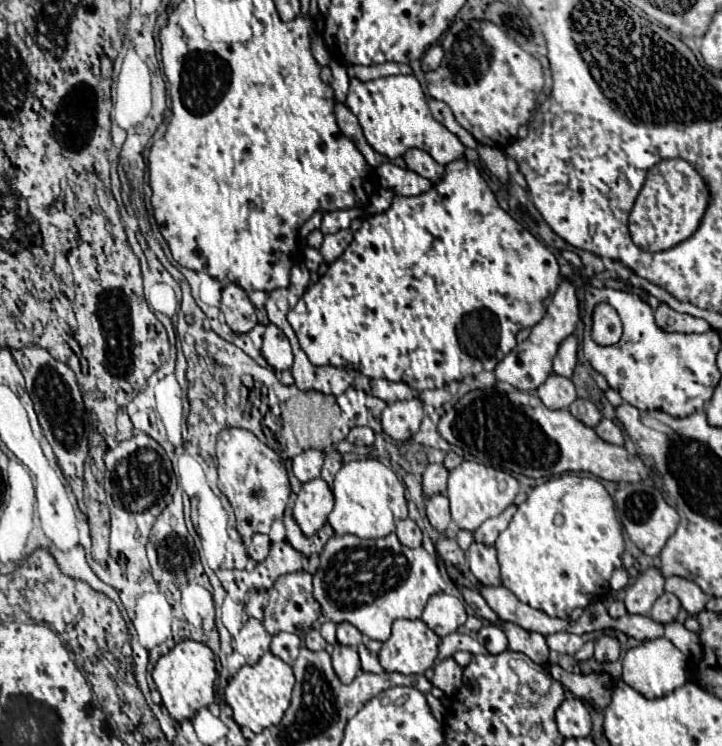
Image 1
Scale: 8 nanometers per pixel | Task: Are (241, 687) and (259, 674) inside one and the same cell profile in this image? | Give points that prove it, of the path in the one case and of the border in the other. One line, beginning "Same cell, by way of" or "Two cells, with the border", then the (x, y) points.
Same cell, by way of (246, 693)

